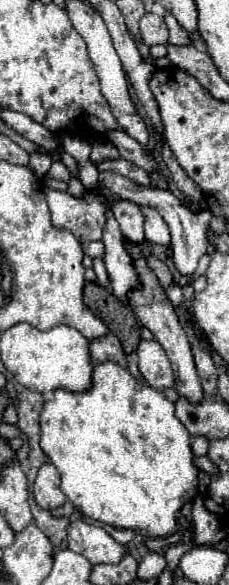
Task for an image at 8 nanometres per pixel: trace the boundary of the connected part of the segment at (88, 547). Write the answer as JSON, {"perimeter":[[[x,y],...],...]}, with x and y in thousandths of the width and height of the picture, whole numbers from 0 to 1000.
{"perimeter":[[[332,889],[297,899],[297,937],[332,947],[358,947],[402,964],[507,964],[541,947],[585,947],[594,933],[515,930],[454,903]]]}

